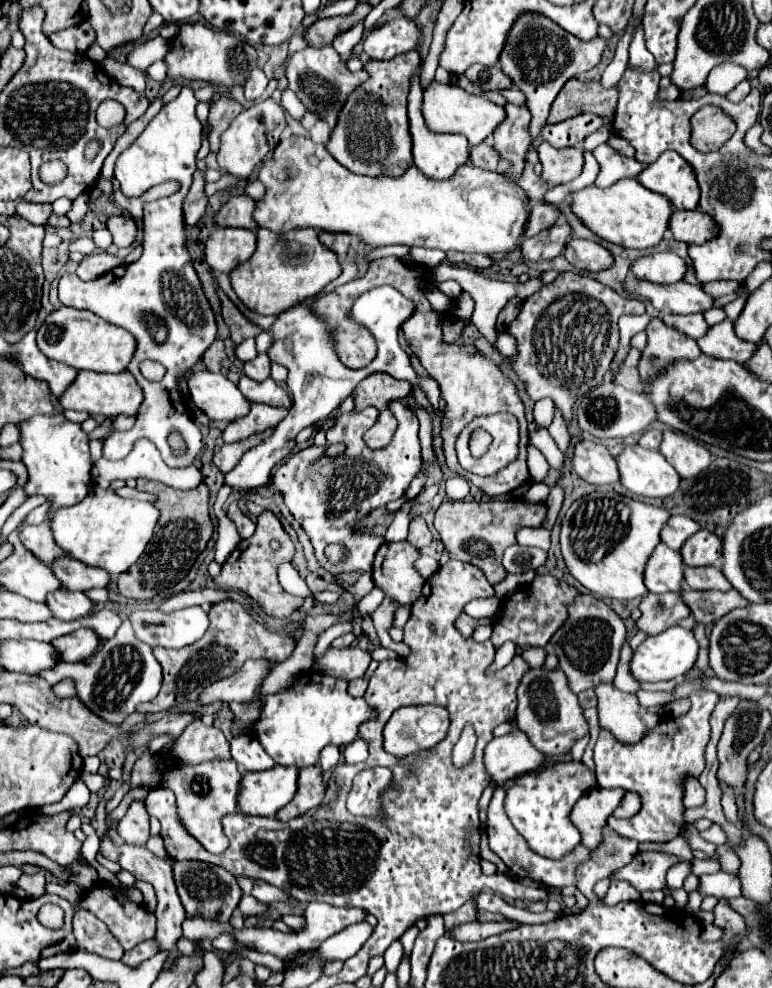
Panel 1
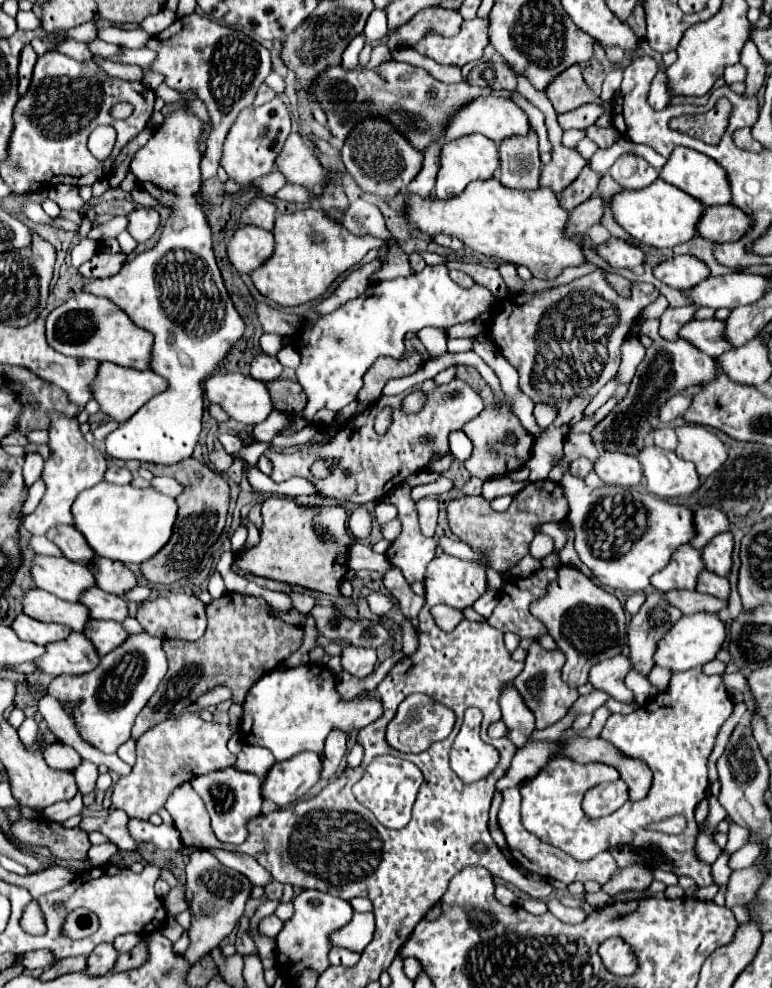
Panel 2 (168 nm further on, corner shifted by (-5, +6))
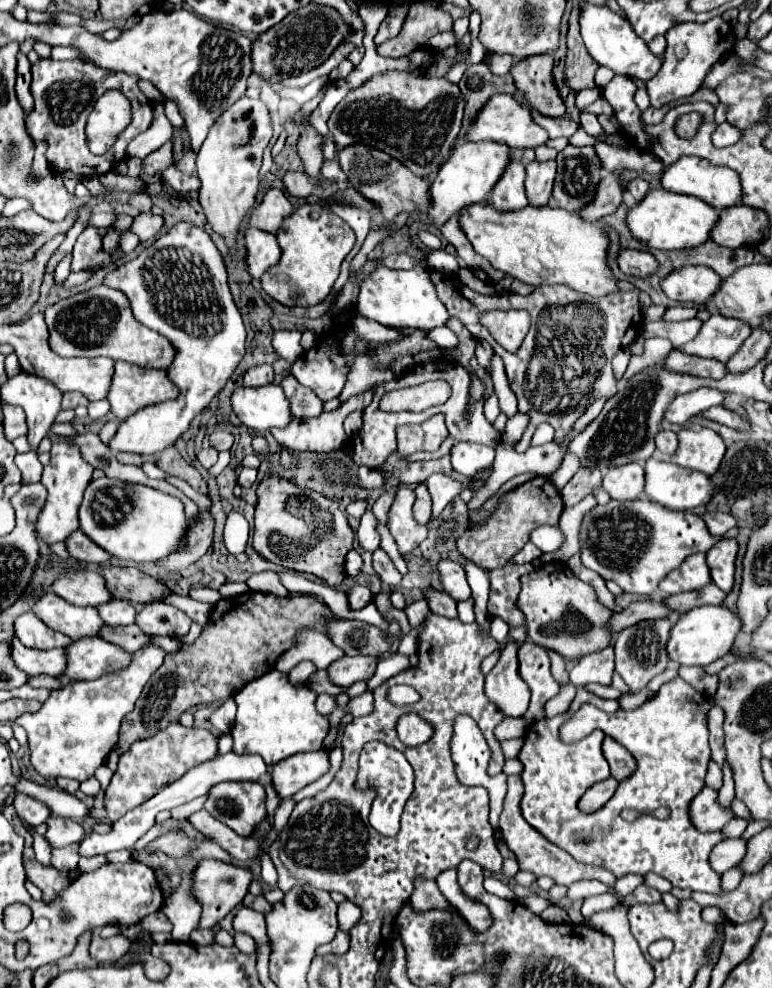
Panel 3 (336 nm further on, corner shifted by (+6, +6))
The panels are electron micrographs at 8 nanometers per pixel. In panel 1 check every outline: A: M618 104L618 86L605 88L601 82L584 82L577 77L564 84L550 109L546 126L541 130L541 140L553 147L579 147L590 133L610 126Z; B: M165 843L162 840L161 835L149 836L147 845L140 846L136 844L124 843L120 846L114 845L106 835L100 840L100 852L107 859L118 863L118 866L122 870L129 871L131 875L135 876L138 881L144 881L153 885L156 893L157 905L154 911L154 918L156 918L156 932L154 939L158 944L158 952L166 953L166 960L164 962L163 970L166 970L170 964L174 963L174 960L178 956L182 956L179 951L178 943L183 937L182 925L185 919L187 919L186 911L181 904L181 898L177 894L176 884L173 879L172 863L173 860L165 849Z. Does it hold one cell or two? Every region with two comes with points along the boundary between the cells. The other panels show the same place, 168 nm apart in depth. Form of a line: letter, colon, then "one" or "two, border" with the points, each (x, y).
A: two, border (610, 120), (592, 111), (586, 111), (559, 122), (546, 124)
B: two, border (144, 846), (160, 858), (169, 857)

